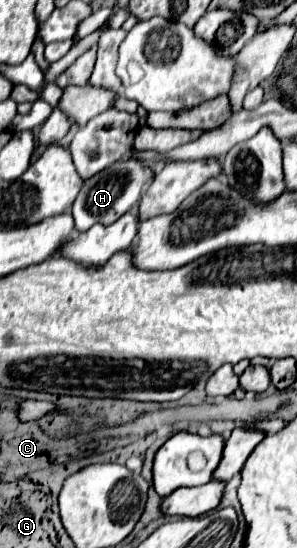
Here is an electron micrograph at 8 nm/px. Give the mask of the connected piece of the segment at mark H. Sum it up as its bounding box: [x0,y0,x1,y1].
[72,156,154,232]

